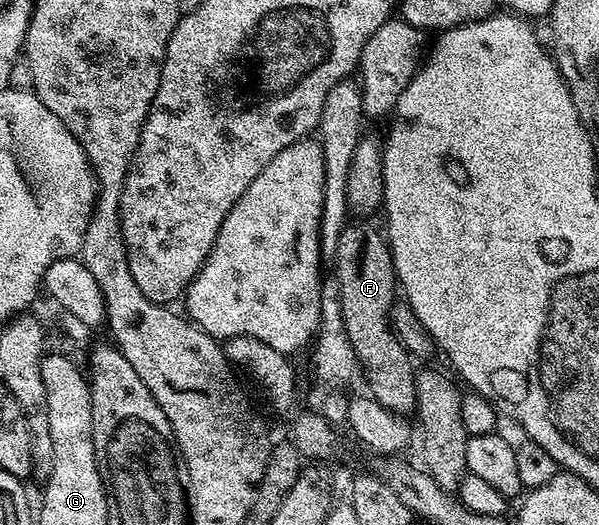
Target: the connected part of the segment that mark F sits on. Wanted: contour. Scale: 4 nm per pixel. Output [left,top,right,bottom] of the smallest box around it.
[342,238,417,416]

